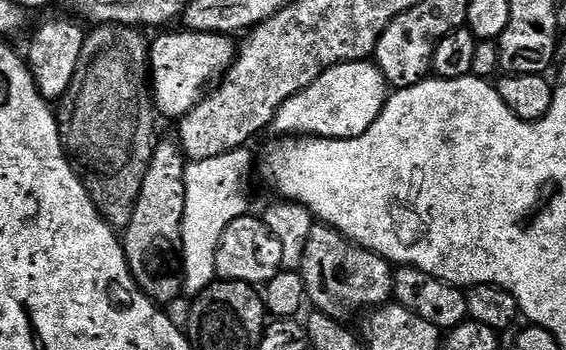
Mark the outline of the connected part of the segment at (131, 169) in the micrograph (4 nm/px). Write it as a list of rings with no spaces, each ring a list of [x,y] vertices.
[[[98,26],[88,31],[85,52],[93,63],[84,71],[69,115],[60,123],[61,143],[95,208],[114,228],[123,228],[135,212],[139,188],[153,155],[154,101],[151,97],[151,50],[140,29]]]

